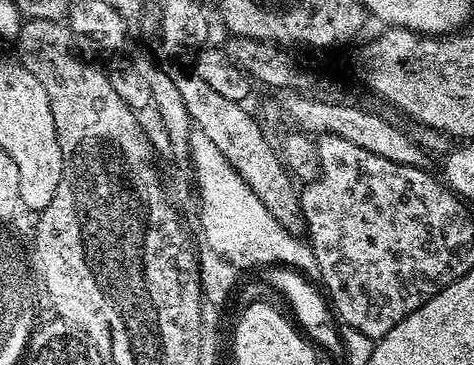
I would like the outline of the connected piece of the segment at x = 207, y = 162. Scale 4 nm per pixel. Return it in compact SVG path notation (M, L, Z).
M197 129L191 135L191 161L192 179L196 181L200 199L200 225L205 246L224 256L240 271L255 265L288 266L313 283L320 281L318 259L311 244L279 223L216 144Z

